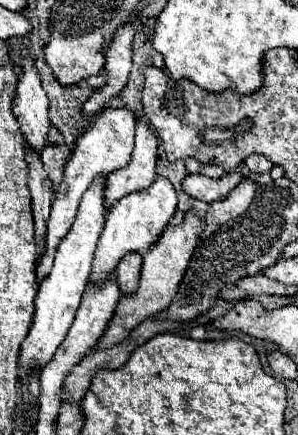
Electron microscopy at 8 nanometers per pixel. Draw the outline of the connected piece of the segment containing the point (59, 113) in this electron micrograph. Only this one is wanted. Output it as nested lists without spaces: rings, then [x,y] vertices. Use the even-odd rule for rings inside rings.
[[[41,58],[35,60],[35,68],[39,70],[41,86],[49,96],[49,112],[51,112],[51,122],[53,126],[61,132],[65,138],[65,144],[71,148],[79,130],[85,128],[83,124],[83,104],[87,98],[95,92],[93,86],[85,82],[77,82],[75,86],[63,86],[51,72],[49,64]]]

